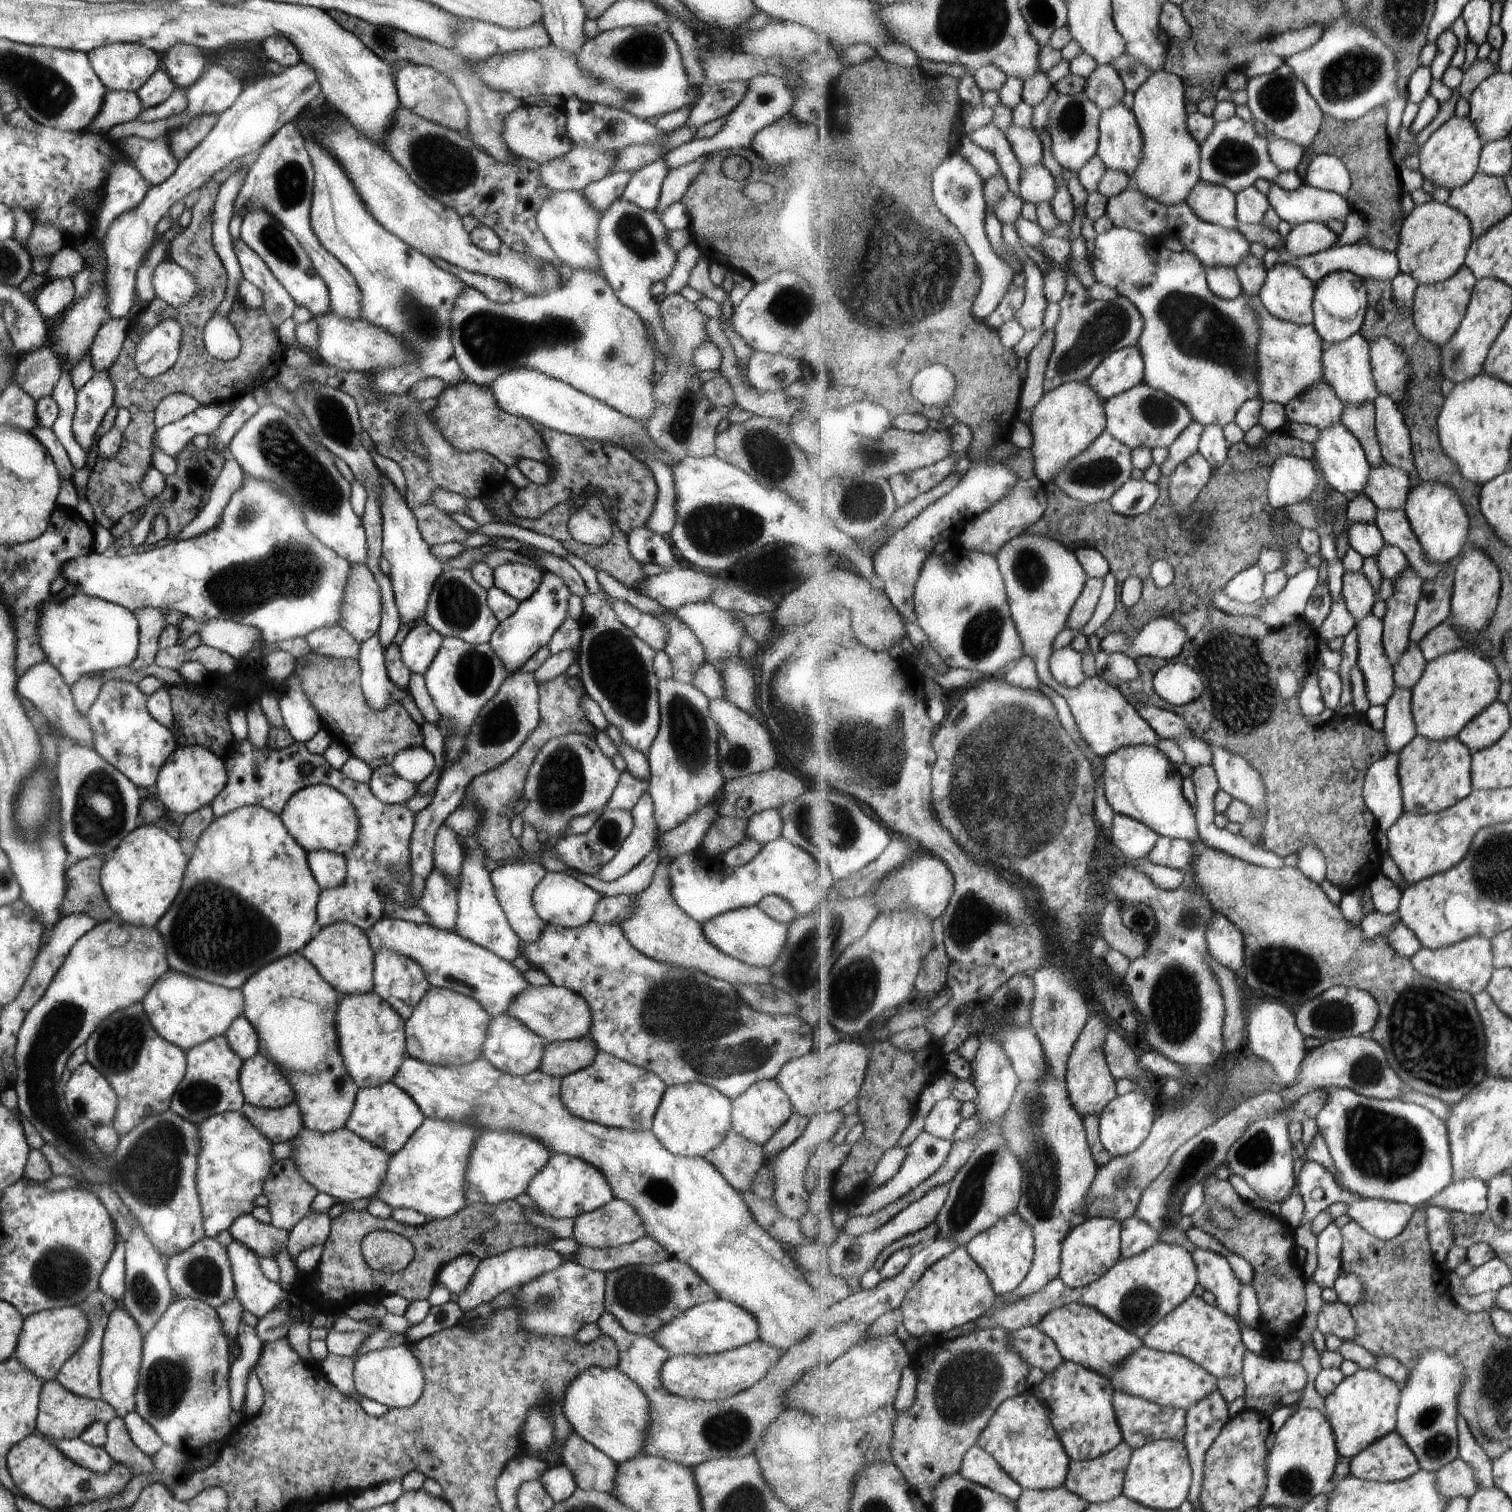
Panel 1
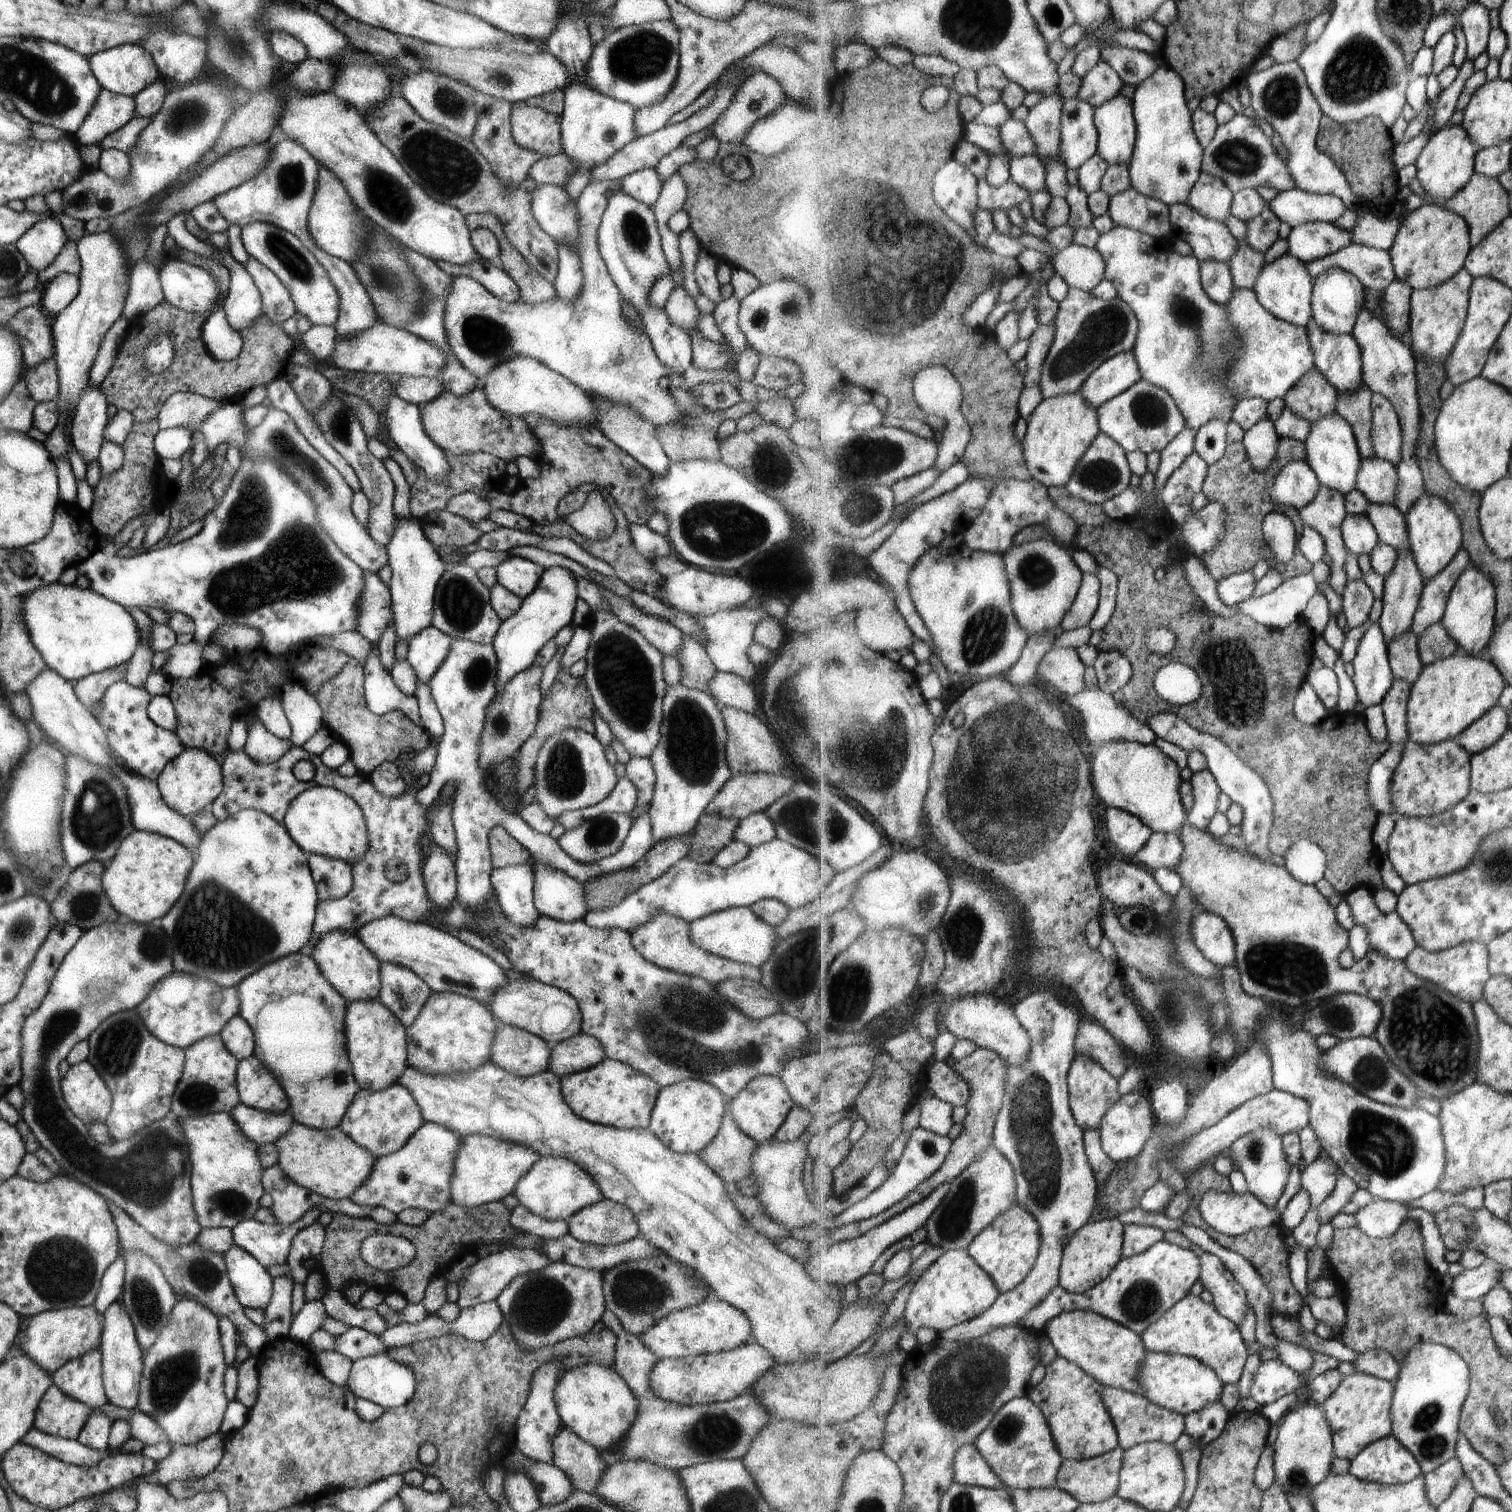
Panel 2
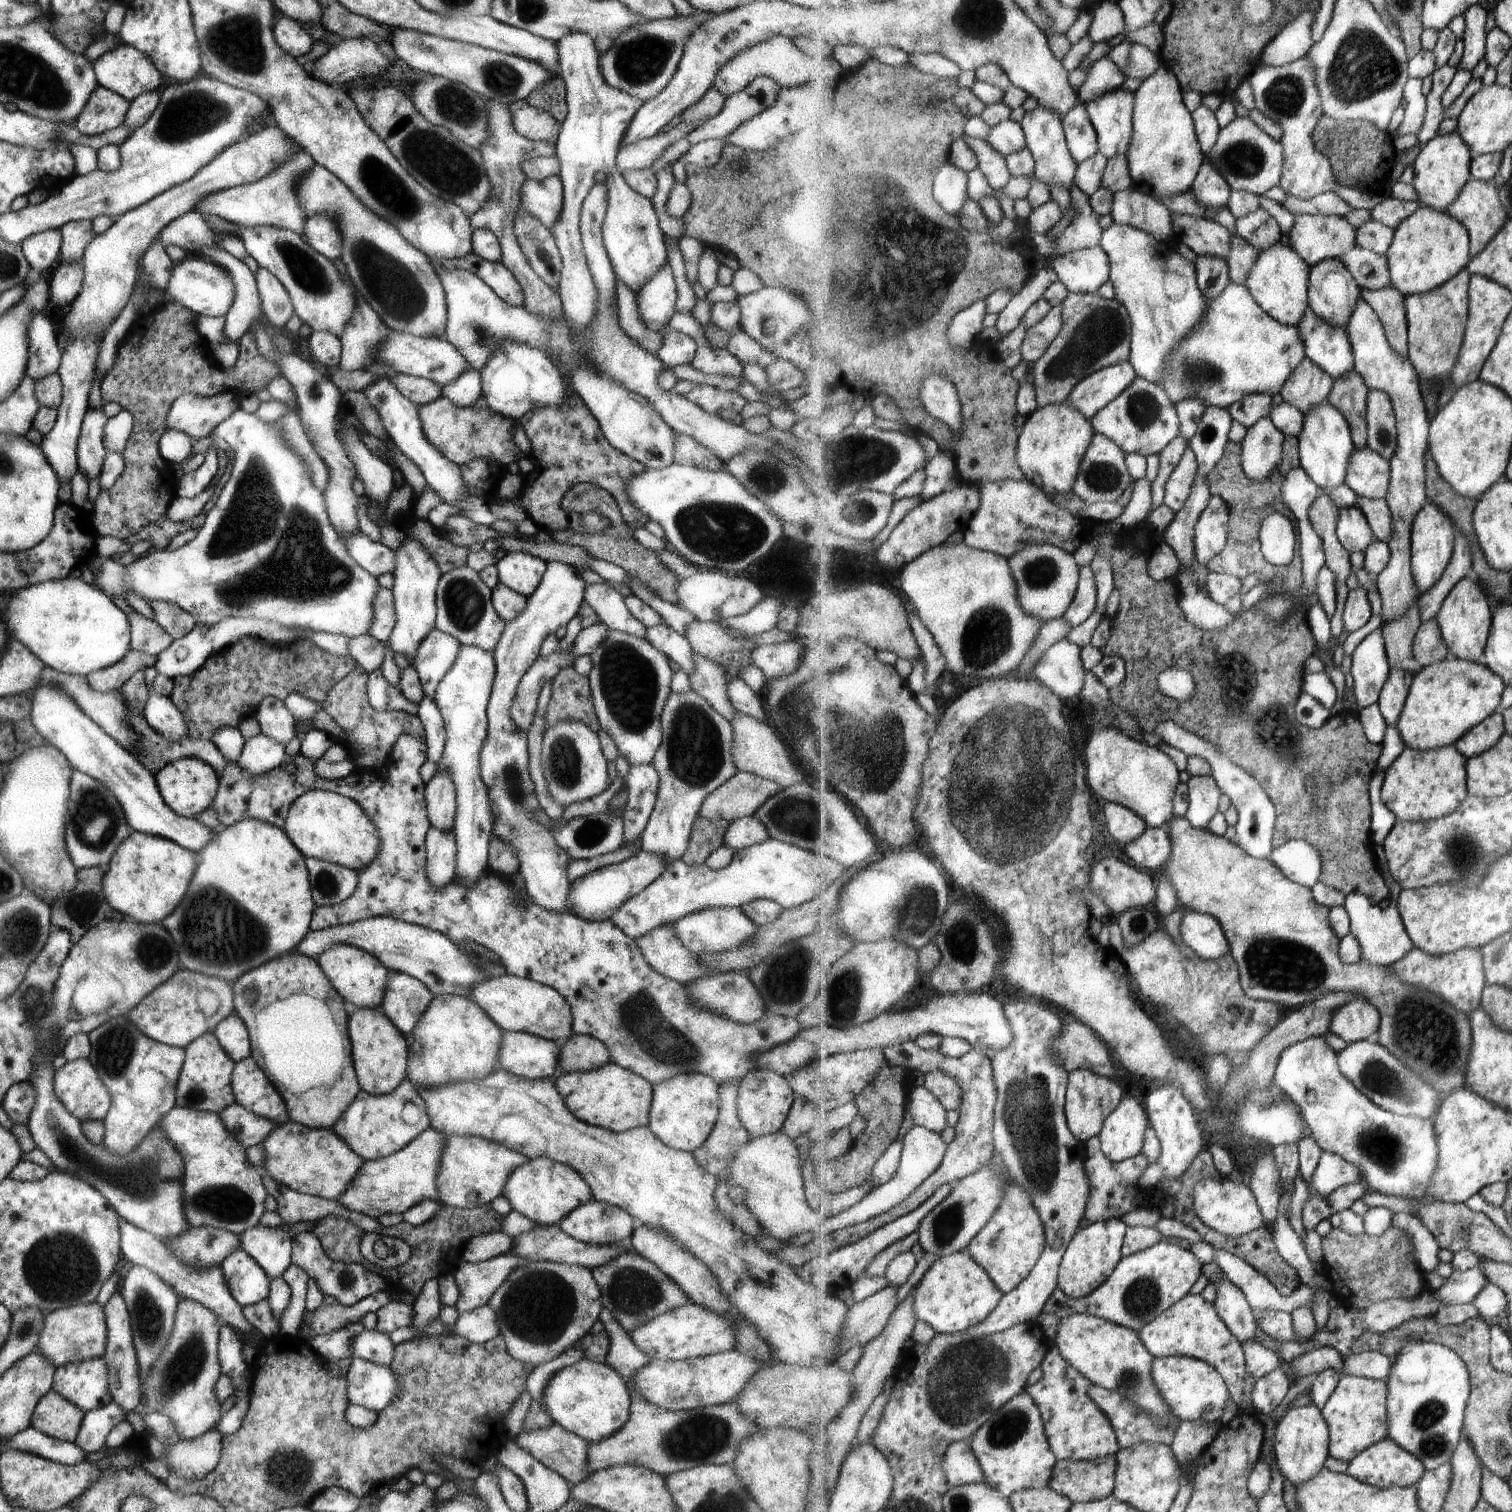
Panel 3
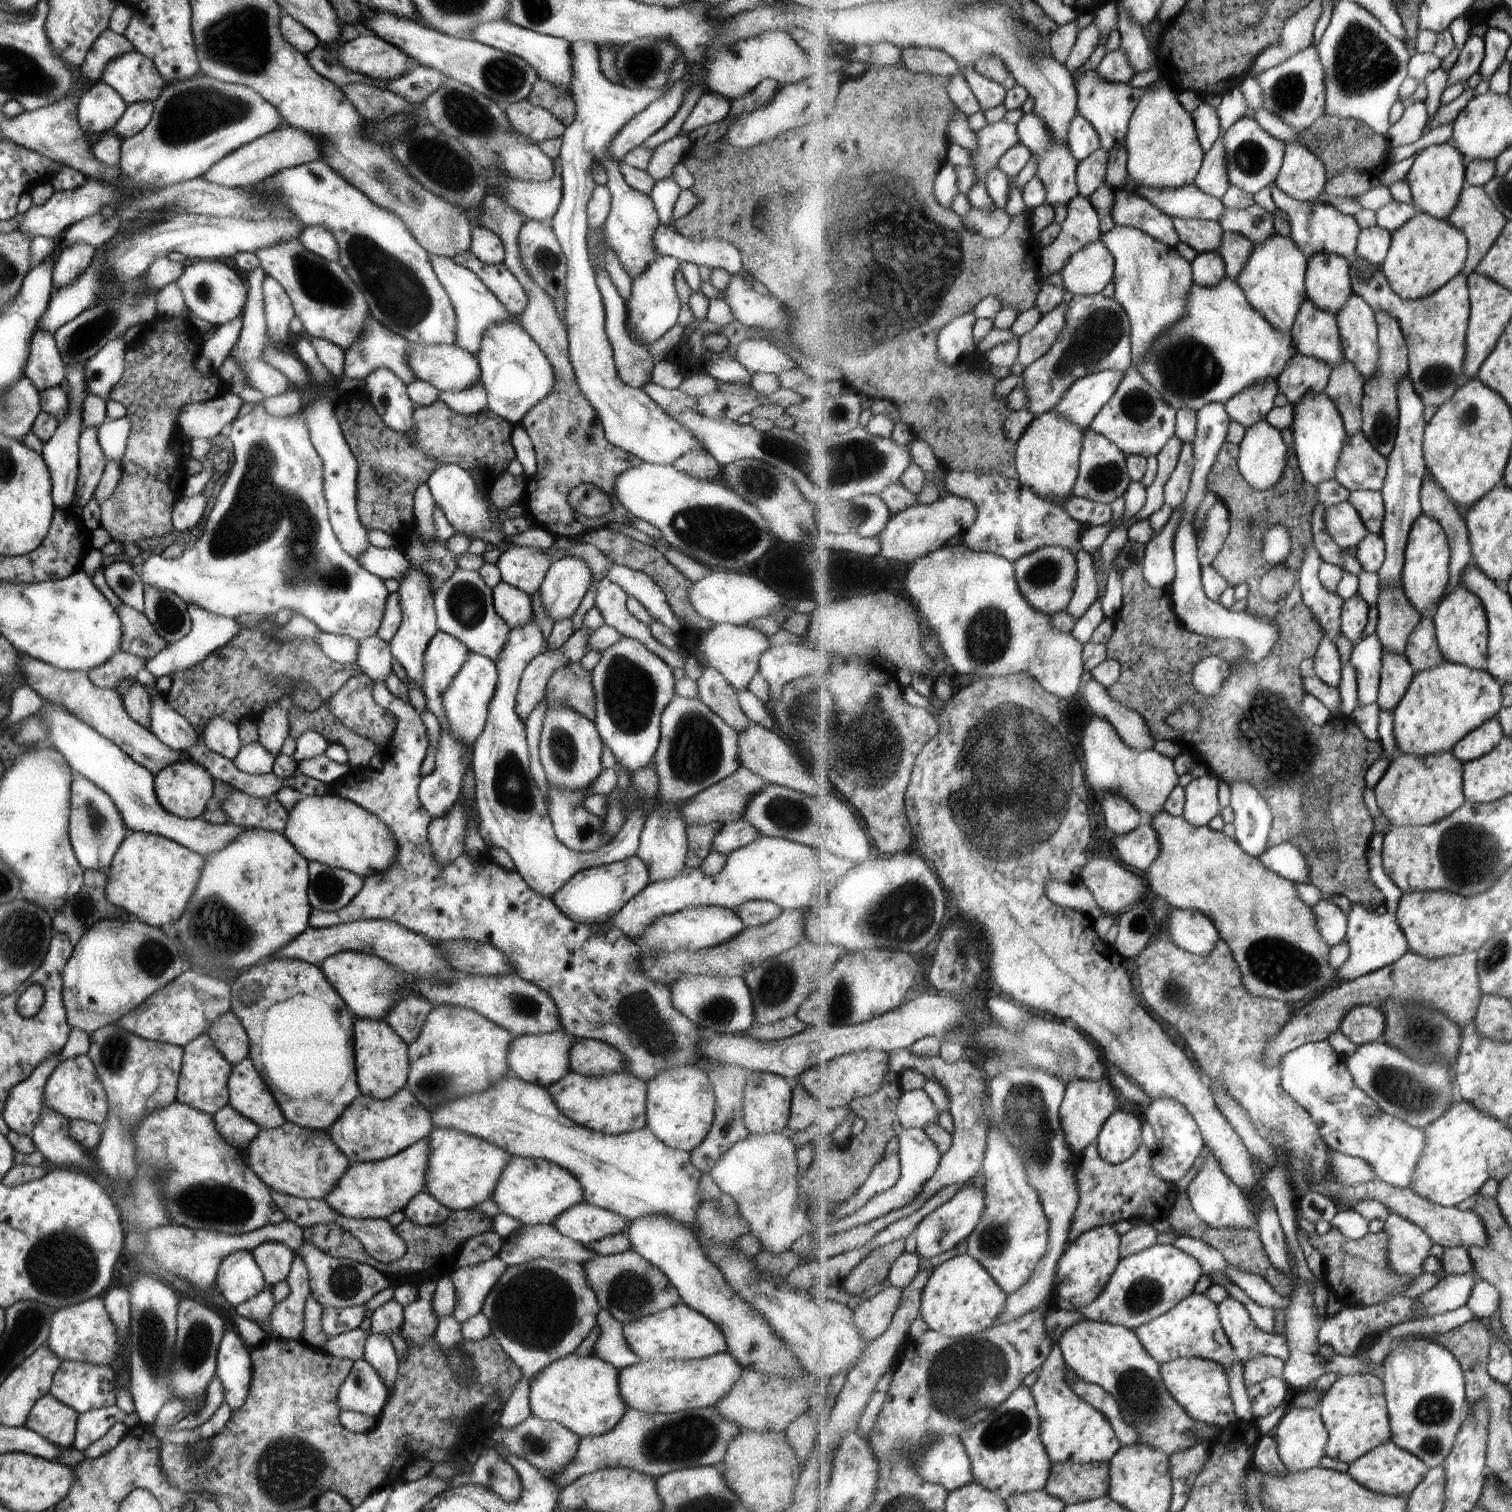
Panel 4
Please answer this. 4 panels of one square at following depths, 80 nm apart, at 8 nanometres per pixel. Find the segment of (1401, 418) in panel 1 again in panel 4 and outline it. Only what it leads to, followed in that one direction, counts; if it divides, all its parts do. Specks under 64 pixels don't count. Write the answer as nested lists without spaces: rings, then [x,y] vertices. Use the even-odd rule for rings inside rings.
[[[1377,313],[1379,340],[1378,345],[1382,350],[1378,356],[1378,374],[1372,379],[1366,379],[1365,395],[1362,400],[1362,411],[1364,423],[1362,431],[1366,434],[1369,442],[1384,457],[1389,458],[1394,451],[1396,440],[1398,439],[1400,408],[1398,394],[1400,391],[1400,381],[1410,368],[1409,344],[1399,321],[1390,313]]]

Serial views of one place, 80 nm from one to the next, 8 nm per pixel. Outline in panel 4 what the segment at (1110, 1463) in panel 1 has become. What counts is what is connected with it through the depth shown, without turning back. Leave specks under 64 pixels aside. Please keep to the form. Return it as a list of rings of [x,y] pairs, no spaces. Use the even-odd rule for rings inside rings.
[[[1054,1463],[1044,1490],[1067,1505],[1101,1498],[1110,1490],[1110,1464]]]

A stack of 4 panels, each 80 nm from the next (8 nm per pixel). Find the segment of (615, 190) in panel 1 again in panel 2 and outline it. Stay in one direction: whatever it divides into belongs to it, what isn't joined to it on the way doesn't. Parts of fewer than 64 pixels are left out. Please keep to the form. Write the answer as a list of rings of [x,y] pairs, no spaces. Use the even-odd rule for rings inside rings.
[[[620,180],[613,181],[589,181],[589,184],[580,192],[574,202],[578,211],[578,253],[582,270],[582,289],[573,301],[563,302],[559,297],[544,300],[537,304],[506,303],[495,298],[482,284],[468,276],[452,277],[450,290],[447,291],[443,307],[443,328],[447,344],[453,356],[473,376],[482,380],[497,363],[516,357],[527,355],[537,359],[558,375],[564,376],[573,384],[576,384],[587,394],[595,393],[605,397],[612,403],[623,403],[639,413],[644,419],[650,420],[655,425],[668,425],[678,418],[680,408],[673,396],[666,389],[657,385],[661,376],[667,377],[675,373],[673,368],[661,364],[648,336],[641,334],[635,328],[631,328],[621,315],[620,294],[616,284],[607,272],[603,259],[600,258],[597,248],[596,230],[604,213],[610,194],[620,188]]]

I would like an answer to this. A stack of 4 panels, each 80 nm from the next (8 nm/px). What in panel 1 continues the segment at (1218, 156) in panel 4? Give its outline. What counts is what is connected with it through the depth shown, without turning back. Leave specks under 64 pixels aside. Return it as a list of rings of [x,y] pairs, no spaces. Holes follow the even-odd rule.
[[[1201,179],[1191,191],[1186,202],[1195,214],[1213,224],[1235,229],[1239,224],[1236,215],[1236,194],[1223,185]]]

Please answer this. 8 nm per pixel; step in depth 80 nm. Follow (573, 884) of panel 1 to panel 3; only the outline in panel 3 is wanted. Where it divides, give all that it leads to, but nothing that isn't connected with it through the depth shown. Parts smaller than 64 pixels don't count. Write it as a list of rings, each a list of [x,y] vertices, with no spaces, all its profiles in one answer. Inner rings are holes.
[[[546,563],[537,588],[526,598],[525,608],[512,621],[504,623],[504,631],[492,652],[495,672],[486,704],[488,727],[478,752],[479,776],[494,815],[492,834],[513,847],[520,862],[518,872],[529,898],[541,908],[563,912],[567,911],[566,894],[570,883],[566,866],[573,859],[555,844],[550,828],[543,827],[534,819],[538,800],[528,773],[526,734],[513,724],[509,707],[520,676],[540,654],[543,639],[578,613],[586,585],[578,571],[567,563]]]

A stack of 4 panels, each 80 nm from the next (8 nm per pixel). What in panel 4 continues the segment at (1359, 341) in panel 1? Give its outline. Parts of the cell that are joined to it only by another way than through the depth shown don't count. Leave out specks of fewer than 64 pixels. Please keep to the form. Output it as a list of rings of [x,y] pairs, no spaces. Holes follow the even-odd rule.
[[[1309,297],[1299,309],[1291,332],[1299,353],[1324,360],[1332,370],[1339,363],[1346,362],[1336,316],[1323,310]]]

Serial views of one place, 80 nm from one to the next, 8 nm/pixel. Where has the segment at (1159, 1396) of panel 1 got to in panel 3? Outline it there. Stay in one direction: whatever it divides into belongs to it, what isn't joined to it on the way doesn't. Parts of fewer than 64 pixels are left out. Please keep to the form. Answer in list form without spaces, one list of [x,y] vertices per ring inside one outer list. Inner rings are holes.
[[[1157,1357],[1152,1364],[1155,1382],[1176,1416],[1183,1421],[1221,1422],[1230,1404],[1230,1389],[1224,1376],[1207,1361],[1195,1357]]]

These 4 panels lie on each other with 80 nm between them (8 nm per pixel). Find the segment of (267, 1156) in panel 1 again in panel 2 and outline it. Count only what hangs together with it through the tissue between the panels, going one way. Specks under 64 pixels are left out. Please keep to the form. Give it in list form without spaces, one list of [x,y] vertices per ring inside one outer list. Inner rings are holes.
[[[226,1112],[209,1113],[175,1120],[184,1132],[188,1143],[188,1161],[190,1162],[190,1191],[192,1207],[196,1214],[196,1223],[200,1228],[225,1227],[230,1231],[239,1221],[253,1219],[253,1213],[260,1207],[258,1200],[264,1193],[260,1181],[263,1167],[259,1164],[257,1147],[249,1140]]]

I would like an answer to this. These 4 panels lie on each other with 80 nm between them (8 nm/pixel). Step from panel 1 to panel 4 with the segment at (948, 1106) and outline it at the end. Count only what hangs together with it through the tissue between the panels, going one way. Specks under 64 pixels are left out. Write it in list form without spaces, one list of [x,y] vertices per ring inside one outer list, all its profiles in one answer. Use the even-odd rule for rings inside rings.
[[[916,1090],[910,1093],[905,1093],[899,1100],[897,1114],[902,1128],[920,1128],[924,1129],[929,1123],[937,1121],[939,1118],[939,1110],[935,1108],[933,1100],[925,1094],[923,1090]]]

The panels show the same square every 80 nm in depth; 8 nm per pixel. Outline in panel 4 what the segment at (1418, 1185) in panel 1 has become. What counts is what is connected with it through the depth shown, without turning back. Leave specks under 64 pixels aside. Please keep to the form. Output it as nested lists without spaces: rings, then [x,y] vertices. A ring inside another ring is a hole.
[[[1329,1042],[1309,1043],[1301,1048],[1286,1053],[1282,1060],[1282,1083],[1285,1090],[1310,1112],[1318,1124],[1319,1132],[1327,1146],[1334,1152],[1352,1157],[1361,1157],[1375,1169],[1377,1179],[1392,1184],[1394,1187],[1410,1188],[1414,1181],[1414,1172],[1426,1150],[1425,1129],[1415,1128],[1401,1121],[1399,1117],[1386,1113],[1363,1089],[1356,1084],[1354,1076],[1348,1069],[1346,1059],[1340,1055]]]

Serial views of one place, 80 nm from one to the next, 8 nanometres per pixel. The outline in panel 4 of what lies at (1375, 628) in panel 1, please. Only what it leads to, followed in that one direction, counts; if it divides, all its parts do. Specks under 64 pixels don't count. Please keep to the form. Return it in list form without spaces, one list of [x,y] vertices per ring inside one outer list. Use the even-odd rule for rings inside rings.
[[[1376,634],[1365,637],[1359,644],[1353,646],[1350,663],[1358,675],[1358,702],[1361,704],[1378,704],[1383,653],[1382,642]]]

